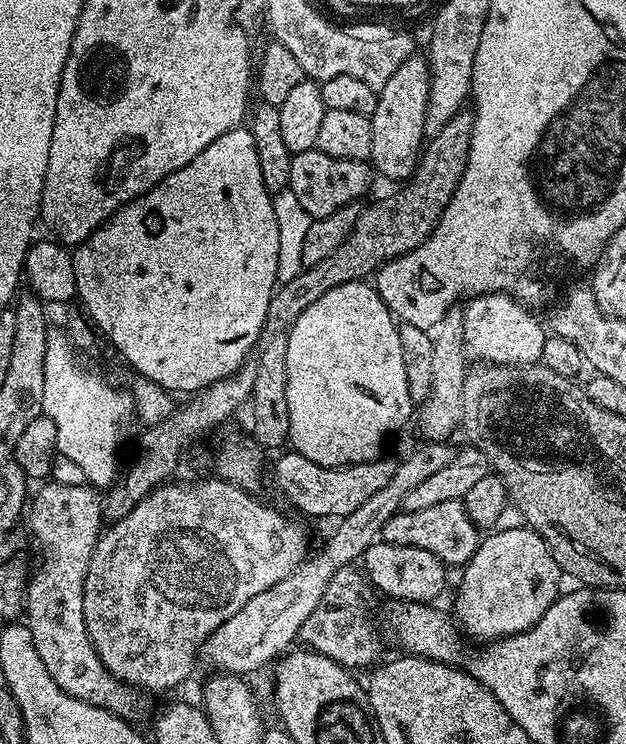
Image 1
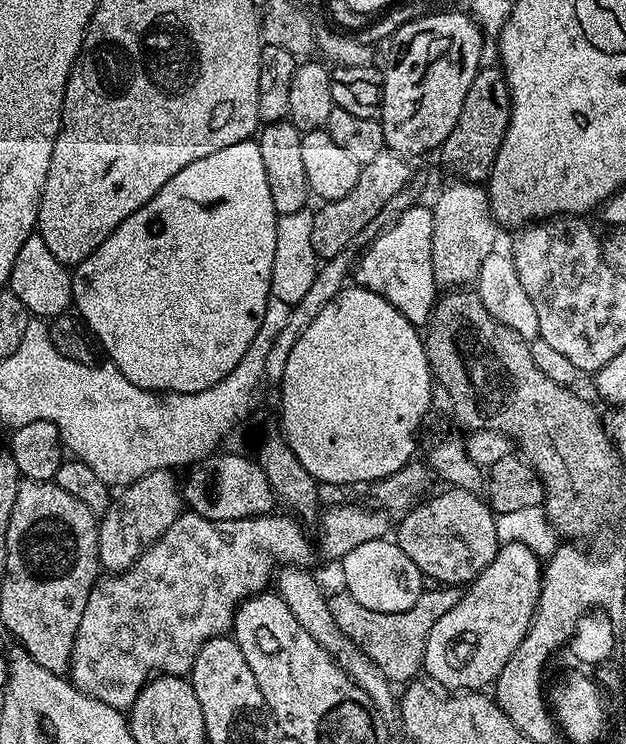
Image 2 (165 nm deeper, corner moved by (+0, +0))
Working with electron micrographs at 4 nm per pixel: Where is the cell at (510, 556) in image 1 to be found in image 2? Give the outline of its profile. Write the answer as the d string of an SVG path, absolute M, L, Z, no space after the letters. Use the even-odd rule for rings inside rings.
M501 543L490 566L486 566L486 570L478 573L471 584L463 589L458 606L454 606L454 610L442 614L442 618L434 622L434 630L430 630L430 638L426 638L424 647L423 675L428 675L427 679L433 685L441 684L436 686L452 694L484 690L487 689L487 684L488 687L495 685L502 666L510 662L510 654L514 654L522 638L526 638L538 606L541 579L541 557L524 545Z

